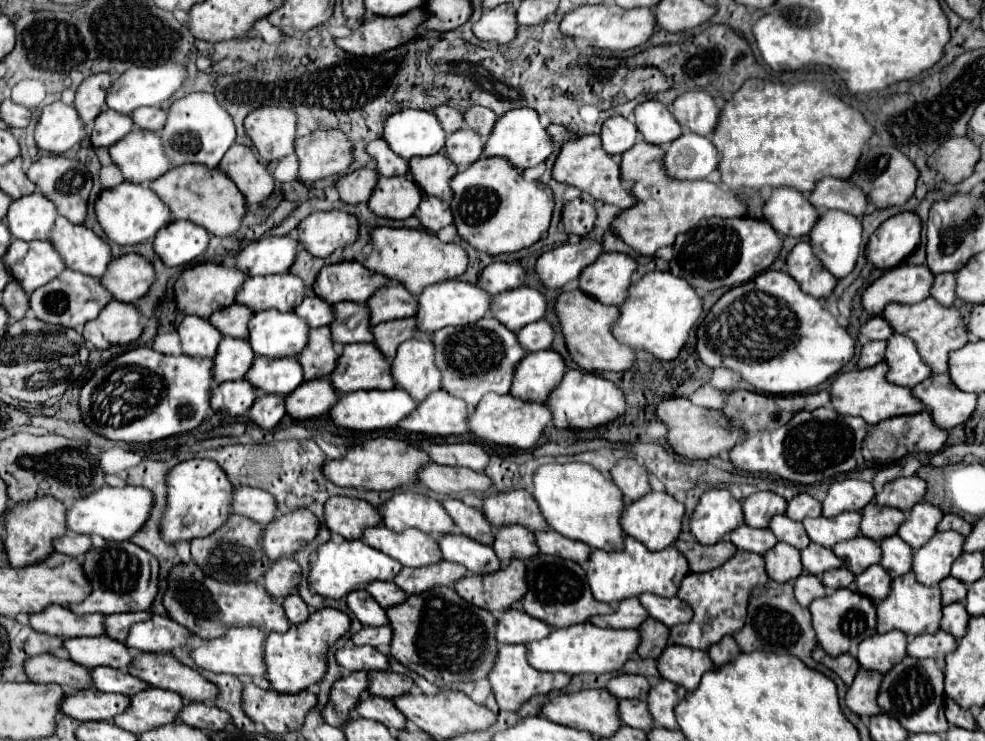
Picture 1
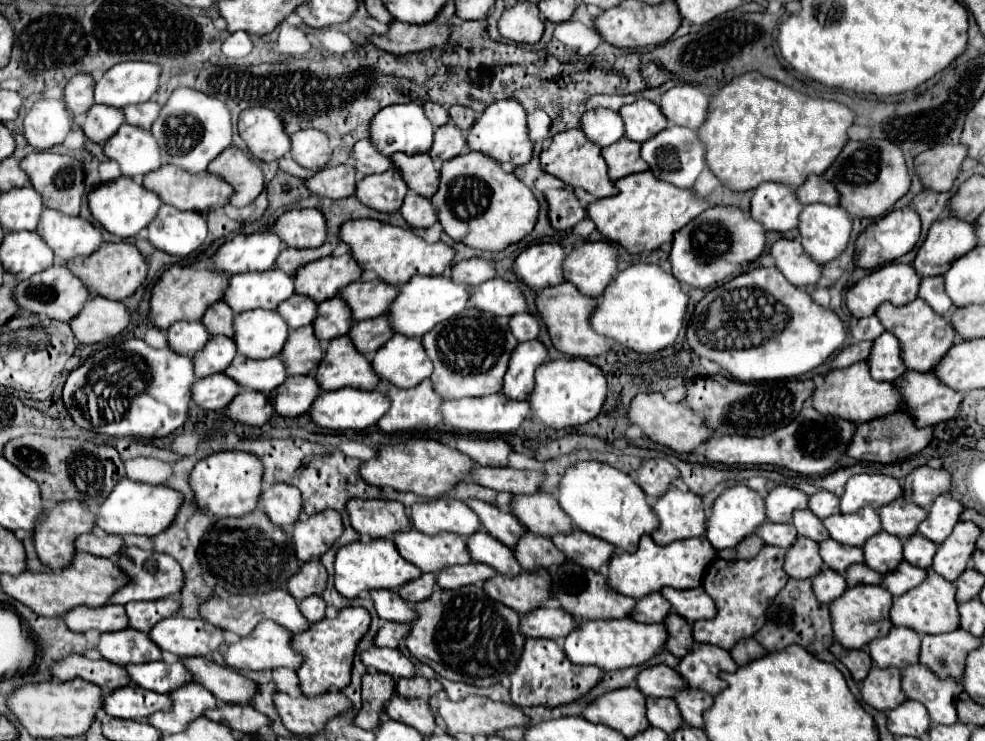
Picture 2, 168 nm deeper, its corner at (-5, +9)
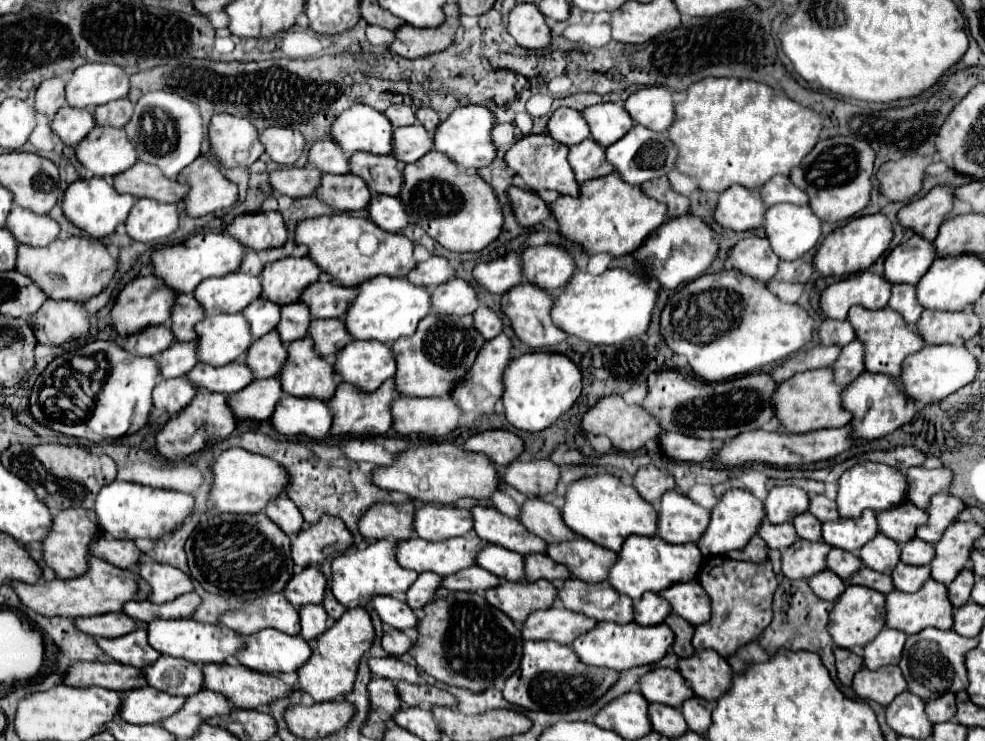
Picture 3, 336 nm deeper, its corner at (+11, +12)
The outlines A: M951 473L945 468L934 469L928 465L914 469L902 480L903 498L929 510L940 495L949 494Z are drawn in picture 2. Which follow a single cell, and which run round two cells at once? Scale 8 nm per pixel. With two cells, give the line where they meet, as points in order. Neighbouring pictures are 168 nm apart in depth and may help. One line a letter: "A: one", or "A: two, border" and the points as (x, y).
A: one

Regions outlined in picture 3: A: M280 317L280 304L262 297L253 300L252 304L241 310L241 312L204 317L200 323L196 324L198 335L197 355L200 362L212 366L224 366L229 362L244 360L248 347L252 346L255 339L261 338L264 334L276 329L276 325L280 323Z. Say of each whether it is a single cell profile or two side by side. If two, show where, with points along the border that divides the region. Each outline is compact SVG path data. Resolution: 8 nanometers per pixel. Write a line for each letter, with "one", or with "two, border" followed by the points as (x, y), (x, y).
A: two, border (241, 311), (247, 320), (251, 336), (254, 339)

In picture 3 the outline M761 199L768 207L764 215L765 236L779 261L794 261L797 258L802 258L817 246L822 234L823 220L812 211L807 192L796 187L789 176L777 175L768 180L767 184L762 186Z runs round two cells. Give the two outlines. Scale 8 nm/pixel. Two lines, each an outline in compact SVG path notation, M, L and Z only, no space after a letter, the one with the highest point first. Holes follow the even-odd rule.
M777 175L768 180L761 189L761 199L766 207L772 207L781 203L797 205L809 205L810 200L807 192L796 187L789 176Z
M776 204L768 207L764 219L765 236L772 245L772 251L778 256L779 261L794 261L797 258L802 258L817 246L822 234L823 220L816 216L810 205Z

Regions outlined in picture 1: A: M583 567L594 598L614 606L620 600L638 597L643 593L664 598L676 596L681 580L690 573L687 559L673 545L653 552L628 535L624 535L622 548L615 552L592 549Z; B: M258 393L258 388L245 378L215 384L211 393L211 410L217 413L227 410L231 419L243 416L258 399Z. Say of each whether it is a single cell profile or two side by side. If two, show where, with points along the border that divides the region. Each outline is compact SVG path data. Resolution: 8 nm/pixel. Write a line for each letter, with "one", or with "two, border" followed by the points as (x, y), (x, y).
A: one
B: one

